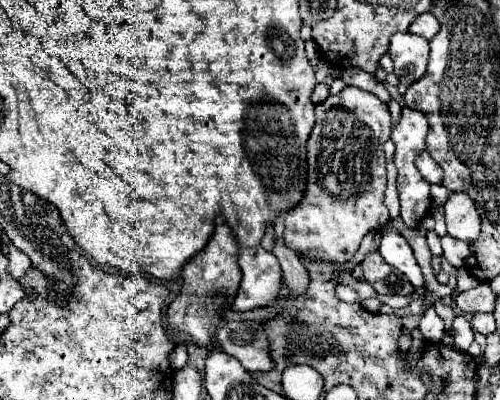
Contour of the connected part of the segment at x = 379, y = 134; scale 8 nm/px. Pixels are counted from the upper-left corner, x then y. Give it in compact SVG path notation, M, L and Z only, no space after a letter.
M345 87L339 95L329 95L315 107L315 127L307 141L307 189L303 201L285 215L285 245L319 263L337 269L337 281L354 290L361 301L377 297L393 309L403 308L412 300L425 296L423 287L408 296L379 295L364 279L358 280L345 265L357 253L361 239L371 229L383 229L389 223L389 211L383 203L387 171L383 157L383 143L391 137L391 113L387 103L377 95Z

